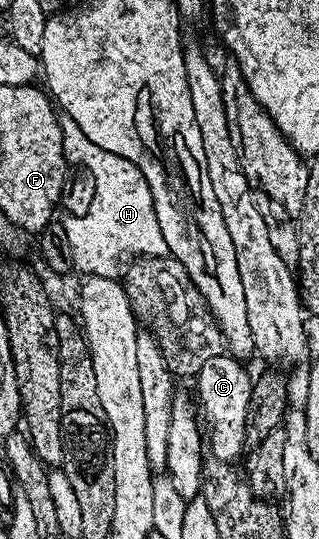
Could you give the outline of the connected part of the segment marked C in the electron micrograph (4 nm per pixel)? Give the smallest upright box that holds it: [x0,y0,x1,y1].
[196,354,252,460]

